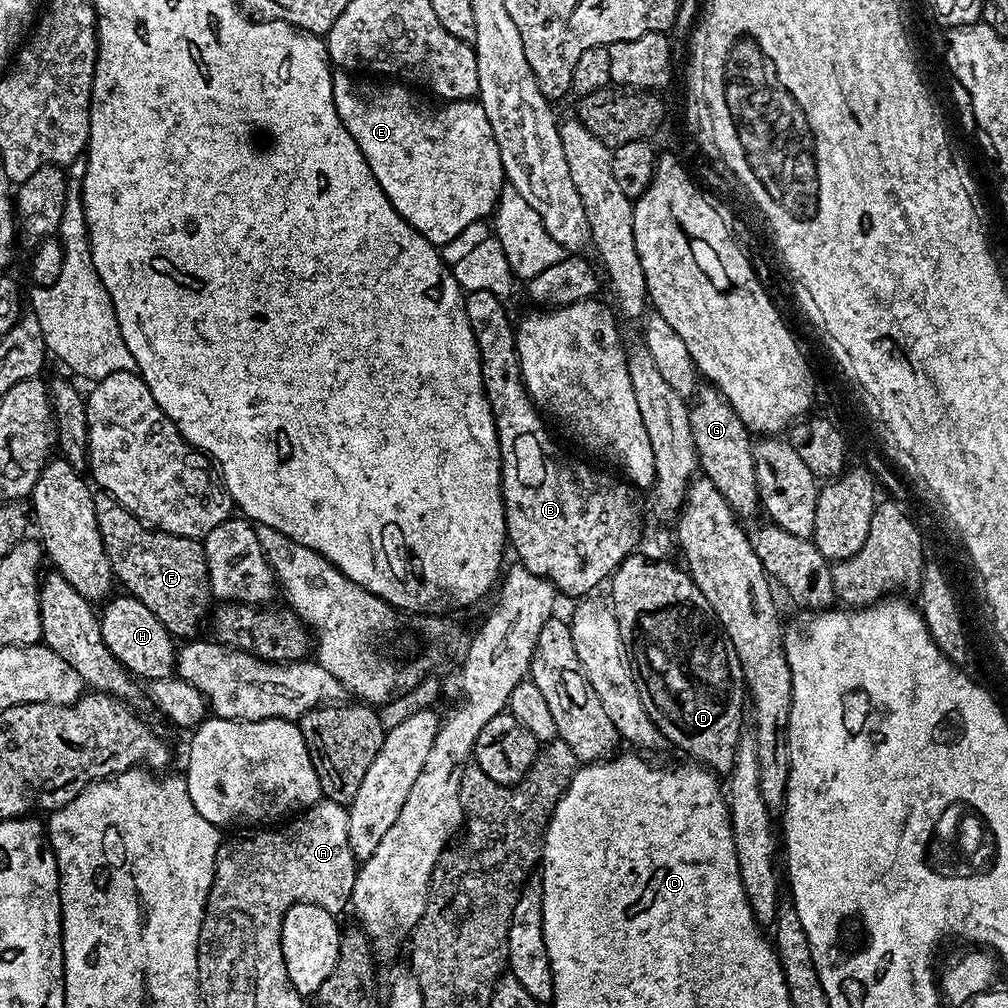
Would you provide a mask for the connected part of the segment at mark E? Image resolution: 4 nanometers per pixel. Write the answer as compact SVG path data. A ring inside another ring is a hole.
M336 70L332 74L332 93L334 94L334 106L338 110L338 118L342 118L342 126L346 126L346 130L350 130L350 138L354 138L354 142L358 142L358 150L362 150L362 154L366 158L366 162L370 166L370 170L374 174L374 178L378 182L378 186L382 186L382 190L386 194L386 198L394 206L394 210L398 210L398 214L411 226L414 230L418 230L418 234L422 234L422 238L426 238L432 244L443 246L451 240L456 240L471 224L476 224L479 220L484 220L493 215L496 210L496 203L500 197L501 188L505 187L506 177L504 167L502 166L502 154L498 150L498 142L494 138L494 130L490 130L490 118L486 118L486 110L475 99L470 100L450 100L447 102L432 102L436 104L427 104L423 100L423 95L415 96L411 87L405 86L400 82L376 82L380 84L371 84L371 79L357 78L353 73L347 70Z

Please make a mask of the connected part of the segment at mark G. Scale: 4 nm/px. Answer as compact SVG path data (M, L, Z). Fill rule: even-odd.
M700 386L694 393L688 417L690 430L694 434L698 468L703 479L718 486L718 494L722 494L737 517L752 516L756 511L759 513L762 505L754 470L754 440L742 418L734 414L734 406L726 402L726 398L715 386Z

